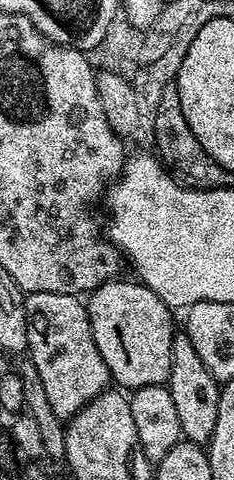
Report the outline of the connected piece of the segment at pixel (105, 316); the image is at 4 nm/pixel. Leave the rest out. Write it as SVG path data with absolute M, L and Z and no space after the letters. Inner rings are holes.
M117 281L102 282L87 298L89 323L91 332L95 336L95 348L99 348L99 356L103 356L103 364L107 364L109 377L118 387L129 386L130 391L135 391L141 386L166 385L171 372L171 344L175 333L174 311L163 300L159 300L159 296L155 296L155 292L151 292L151 288L147 288L144 282Z

